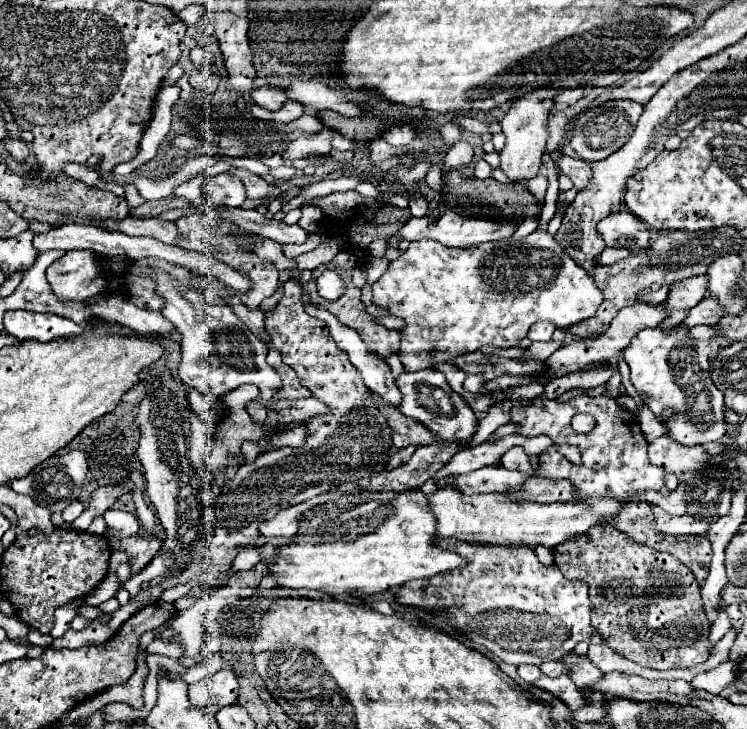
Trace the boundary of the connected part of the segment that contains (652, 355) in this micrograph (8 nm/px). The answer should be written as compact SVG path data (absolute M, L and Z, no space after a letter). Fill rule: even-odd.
M645 328L637 332L623 352L623 358L631 368L631 382L643 396L643 402L655 416L663 416L667 410L671 412L671 416L661 422L667 428L667 436L683 446L717 442L727 432L729 424L725 420L723 392L709 378L709 362L717 356L719 348L719 340L691 340L687 328L671 334L659 328Z

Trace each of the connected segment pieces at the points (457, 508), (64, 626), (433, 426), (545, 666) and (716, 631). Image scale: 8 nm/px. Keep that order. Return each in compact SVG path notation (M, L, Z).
M439 488L429 496L429 504L437 516L437 536L457 538L485 546L529 546L553 548L563 540L587 532L605 518L615 516L623 500L617 498L589 498L579 502L513 502L507 494L477 494L465 496L453 488Z
M75 600L69 602L67 606L59 606L55 610L55 626L51 630L53 638L59 638L59 636L63 636L69 630L69 624L77 616L77 610L79 610L79 606L75 604Z
M435 368L415 370L415 372L403 370L397 378L397 386L403 394L399 410L405 416L419 420L433 434L439 434L447 442L469 442L471 440L475 426L477 426L477 418L475 418L473 410L465 404L465 400L457 392L451 390L451 386L447 384L445 376L439 370L435 370Z
M561 660L543 662L539 668L543 670L543 674L545 674L545 676L551 676L551 678L555 678L555 676L561 676L561 674L567 674L567 668L565 668L565 664L563 664Z
M721 612L719 618L711 624L711 634L709 634L709 642L711 642L711 646L715 646L715 644L723 638L723 634L725 634L727 630L731 630L731 622L729 622L727 614Z

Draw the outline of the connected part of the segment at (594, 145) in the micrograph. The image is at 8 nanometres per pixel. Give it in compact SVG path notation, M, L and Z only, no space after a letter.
M609 100L609 102L603 102L601 106L587 108L585 112L577 114L573 120L571 148L577 152L579 158L585 158L587 162L605 160L615 150L619 150L625 144L625 140L631 138L641 112L643 112L643 106L631 100Z

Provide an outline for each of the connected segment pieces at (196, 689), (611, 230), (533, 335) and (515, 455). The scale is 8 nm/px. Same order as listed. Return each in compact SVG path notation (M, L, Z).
M231 668L219 670L217 674L189 686L189 702L193 706L231 706L237 704L239 684Z
M631 212L609 214L599 222L597 230L603 234L607 246L627 248L633 252L649 248L651 242L651 232L643 228L643 222Z
M537 322L537 324L533 324L533 326L529 328L527 338L529 338L529 340L543 340L543 342L547 342L547 340L551 340L553 330L555 330L553 322Z
M514 446L509 449L503 455L501 461L502 466L508 470L517 470L528 476L533 476L529 458L520 446Z

